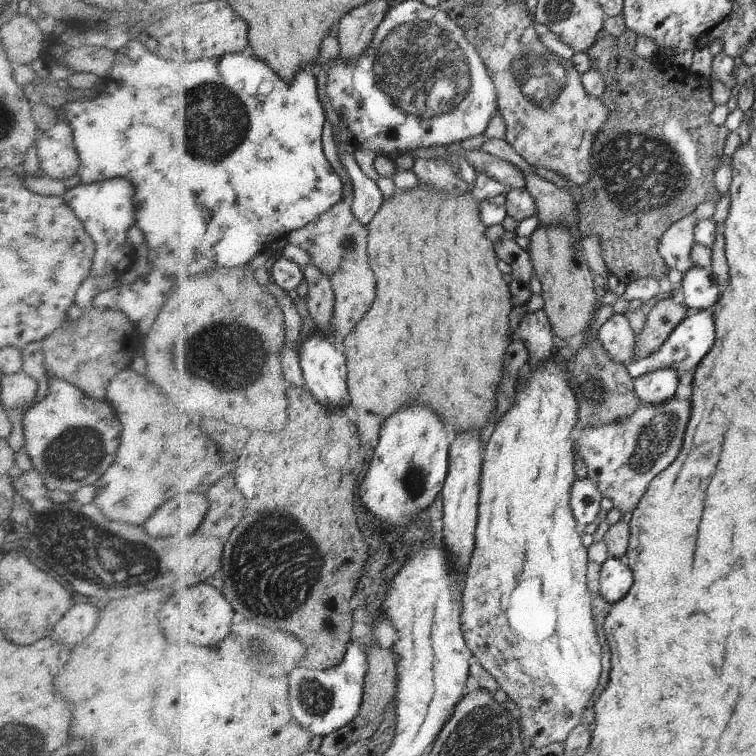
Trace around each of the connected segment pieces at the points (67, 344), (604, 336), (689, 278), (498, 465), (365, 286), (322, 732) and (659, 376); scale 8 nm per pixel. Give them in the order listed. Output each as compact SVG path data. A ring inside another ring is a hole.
M92 307L84 310L82 315L75 319L66 319L52 334L43 340L42 352L44 355L44 368L50 377L62 379L76 385L85 395L97 401L104 401L110 381L131 363L131 356L141 344L138 326L122 311L106 308Z
M614 313L601 326L597 334L601 345L609 352L614 362L627 365L637 358L635 354L636 335L624 314Z
M692 267L683 274L682 290L683 303L690 308L709 309L720 296L720 286L712 272L702 267Z
M550 358L537 369L532 369L528 374L526 386L519 390L516 389L516 400L504 417L495 424L494 432L490 440L485 444L482 472L480 475L479 505L477 512L477 525L475 528L475 545L472 560L468 564L468 572L464 574L463 590L463 614L462 627L463 637L471 649L471 653L477 661L493 676L497 685L506 692L518 710L521 723L520 731L525 737L524 745L532 746L534 749L541 749L552 743L562 743L567 740L573 730L582 722L582 714L588 706L590 696L594 694L600 672L602 672L602 646L596 636L596 624L592 616L592 598L586 586L586 548L576 532L576 521L571 506L571 490L576 474L574 474L574 448L570 442L570 432L578 420L578 401L574 396L573 390L569 385L568 368L564 369L561 365L555 364L555 358Z
M350 200L340 201L324 213L320 220L288 236L288 242L301 246L311 256L312 262L331 276L335 295L335 334L346 338L371 309L377 297L377 276L370 264L369 228L352 212Z
M374 631L368 638L354 639L347 657L338 666L322 670L301 665L291 671L292 712L304 728L316 736L326 738L351 725L360 716L364 702L364 684L366 684L364 678L368 674L366 653L376 643L379 644L378 636Z
M660 369L636 377L633 385L644 405L659 405L675 396L679 376L675 370Z

